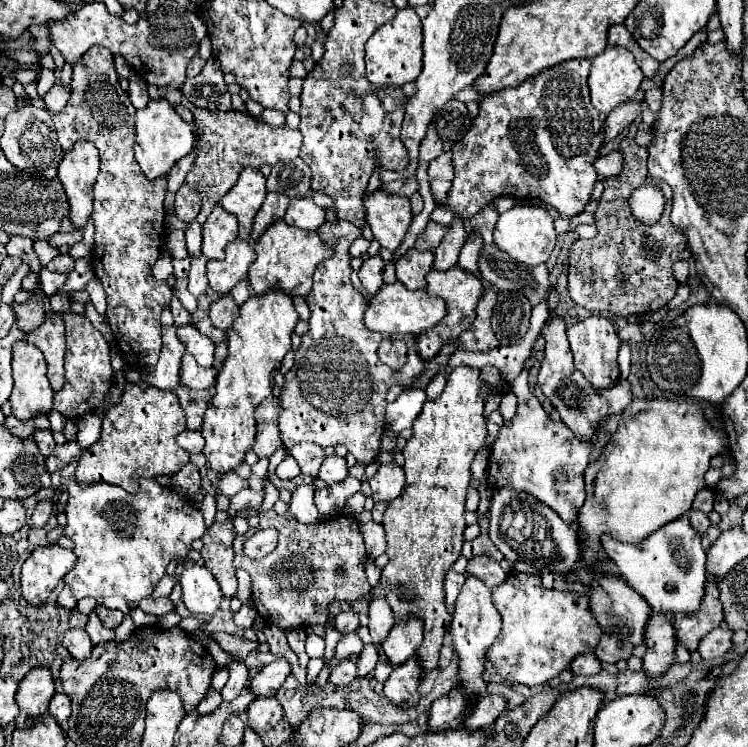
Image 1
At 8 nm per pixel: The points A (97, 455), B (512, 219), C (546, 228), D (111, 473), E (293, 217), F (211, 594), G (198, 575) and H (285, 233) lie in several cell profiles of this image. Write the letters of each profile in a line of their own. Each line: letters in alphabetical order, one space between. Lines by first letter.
A D
B C
E
F G
H

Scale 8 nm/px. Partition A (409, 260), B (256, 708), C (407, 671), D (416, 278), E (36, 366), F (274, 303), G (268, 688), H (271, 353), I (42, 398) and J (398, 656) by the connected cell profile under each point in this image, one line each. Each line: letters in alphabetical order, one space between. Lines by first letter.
A D
B
C
E I
F H
G
J

